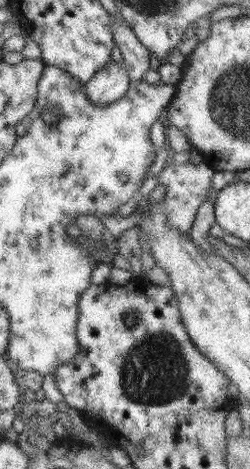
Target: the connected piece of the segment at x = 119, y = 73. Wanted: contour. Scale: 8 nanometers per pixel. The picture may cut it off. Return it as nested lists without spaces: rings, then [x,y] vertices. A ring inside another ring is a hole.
[[[111,60],[102,69],[99,69],[84,87],[93,104],[104,106],[121,99],[131,83],[123,65]]]

